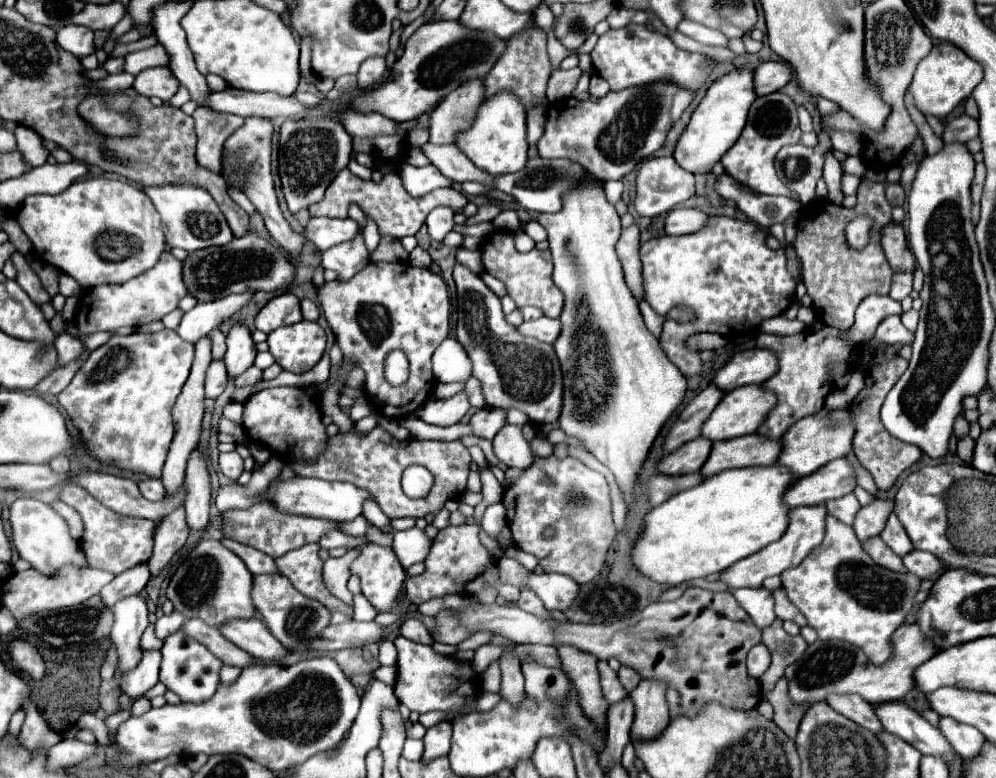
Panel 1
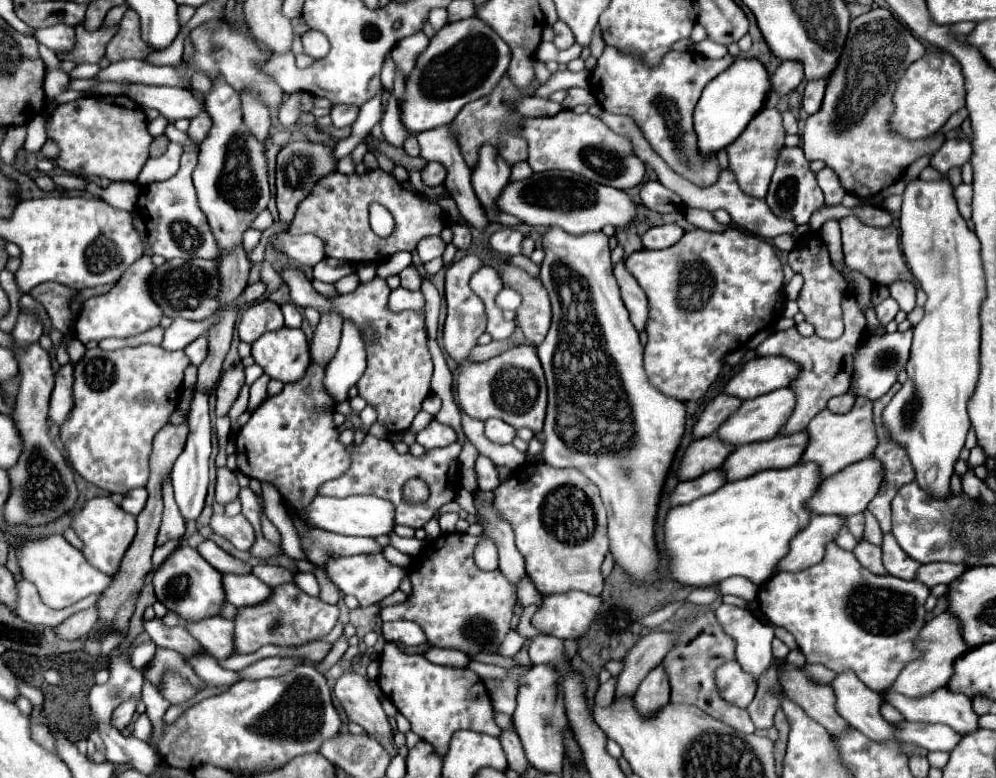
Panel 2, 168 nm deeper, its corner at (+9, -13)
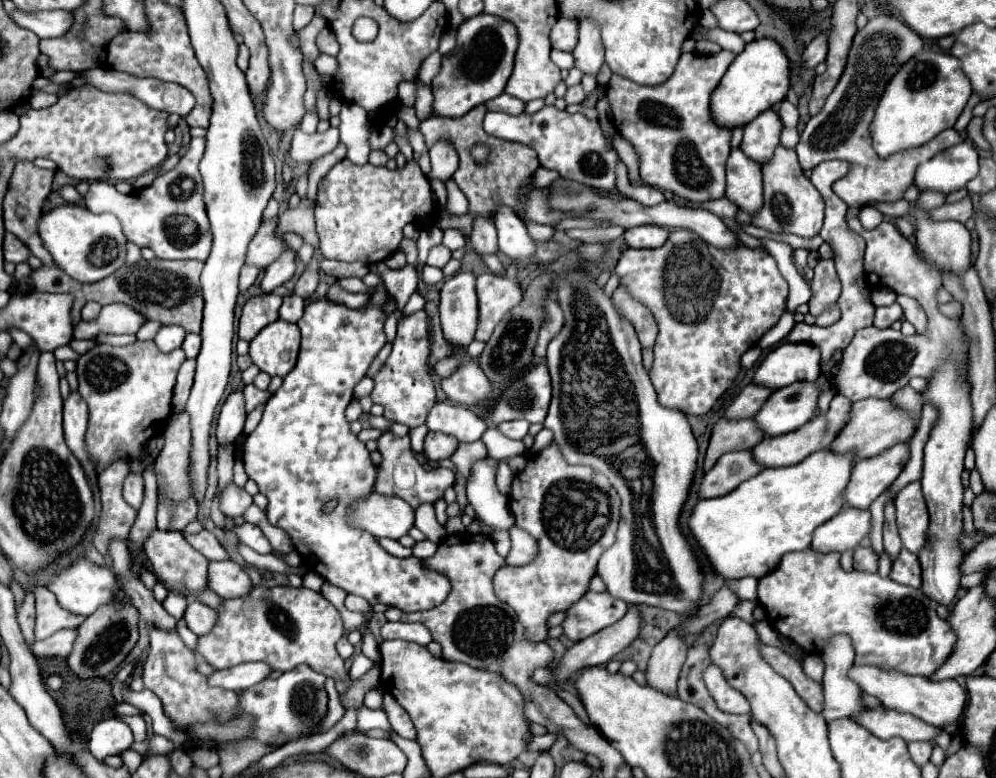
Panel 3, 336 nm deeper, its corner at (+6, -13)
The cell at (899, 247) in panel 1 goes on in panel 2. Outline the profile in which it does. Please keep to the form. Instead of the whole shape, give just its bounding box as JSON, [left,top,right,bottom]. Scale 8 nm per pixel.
[889,281,917,313]

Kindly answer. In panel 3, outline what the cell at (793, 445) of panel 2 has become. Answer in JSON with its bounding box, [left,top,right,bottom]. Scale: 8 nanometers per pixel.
[752,393,852,467]

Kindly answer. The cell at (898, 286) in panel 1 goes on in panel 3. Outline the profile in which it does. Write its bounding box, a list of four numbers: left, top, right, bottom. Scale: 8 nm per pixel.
[874,303,902,329]

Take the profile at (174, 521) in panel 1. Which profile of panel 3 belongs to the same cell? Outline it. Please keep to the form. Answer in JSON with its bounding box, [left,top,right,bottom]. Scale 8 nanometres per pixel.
[156,413,196,531]

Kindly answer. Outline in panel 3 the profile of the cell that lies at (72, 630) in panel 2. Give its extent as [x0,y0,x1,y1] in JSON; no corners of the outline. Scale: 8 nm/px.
[30,629,76,657]

